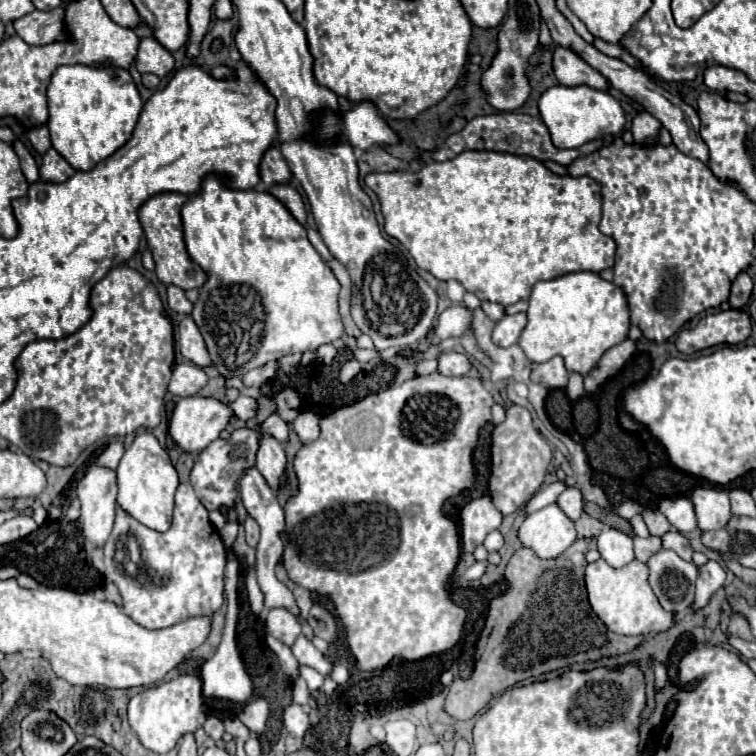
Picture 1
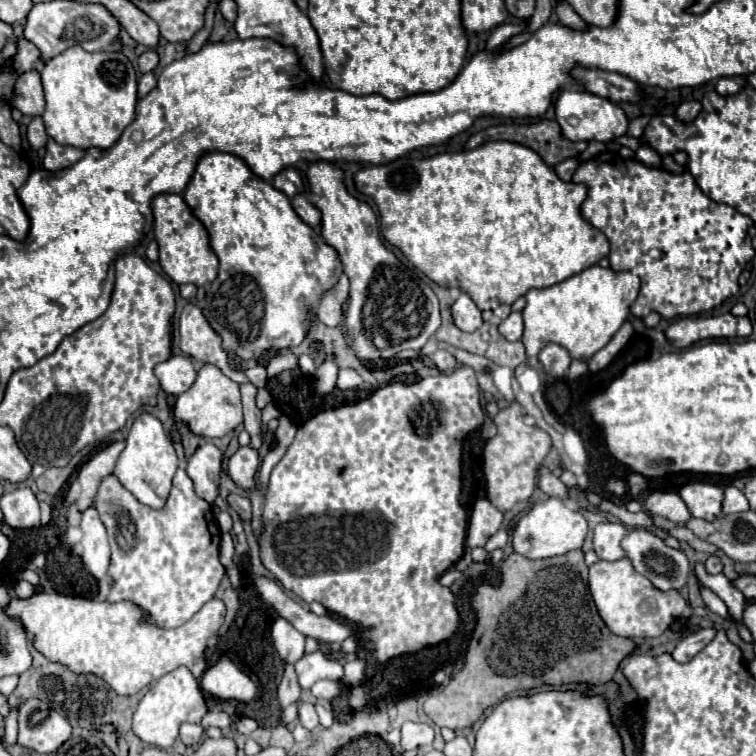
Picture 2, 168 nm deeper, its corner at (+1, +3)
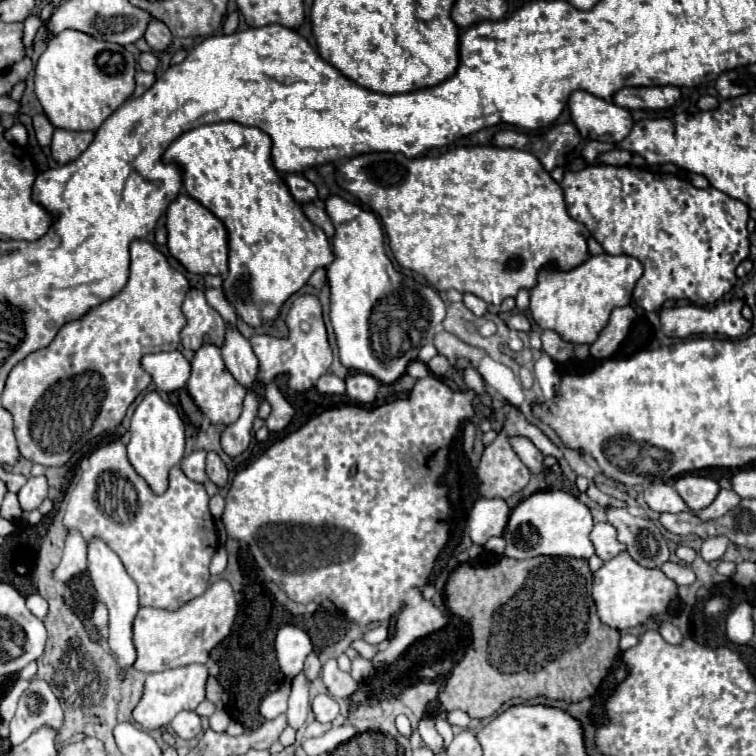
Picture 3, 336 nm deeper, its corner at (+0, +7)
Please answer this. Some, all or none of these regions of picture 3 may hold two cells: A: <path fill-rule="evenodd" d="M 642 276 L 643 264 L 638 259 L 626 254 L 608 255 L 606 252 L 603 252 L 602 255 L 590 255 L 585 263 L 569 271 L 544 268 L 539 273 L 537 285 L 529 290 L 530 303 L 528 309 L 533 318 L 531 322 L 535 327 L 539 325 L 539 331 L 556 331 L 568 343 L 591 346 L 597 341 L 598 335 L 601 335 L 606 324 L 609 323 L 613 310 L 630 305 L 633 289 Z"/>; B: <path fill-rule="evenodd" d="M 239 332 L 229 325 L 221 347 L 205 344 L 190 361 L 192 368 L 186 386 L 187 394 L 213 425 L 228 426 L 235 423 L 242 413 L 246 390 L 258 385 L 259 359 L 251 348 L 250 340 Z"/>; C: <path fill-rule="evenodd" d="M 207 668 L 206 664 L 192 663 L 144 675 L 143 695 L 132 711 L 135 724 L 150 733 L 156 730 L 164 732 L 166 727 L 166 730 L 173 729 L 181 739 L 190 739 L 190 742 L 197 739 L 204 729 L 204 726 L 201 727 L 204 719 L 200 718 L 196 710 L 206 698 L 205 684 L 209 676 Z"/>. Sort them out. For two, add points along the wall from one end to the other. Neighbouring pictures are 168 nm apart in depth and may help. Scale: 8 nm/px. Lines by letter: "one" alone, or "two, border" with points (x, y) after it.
A: one
B: two, border (220, 347), (226, 369), (245, 390)
C: two, border (195, 712), (192, 710), (181, 710), (170, 721), (169, 728)

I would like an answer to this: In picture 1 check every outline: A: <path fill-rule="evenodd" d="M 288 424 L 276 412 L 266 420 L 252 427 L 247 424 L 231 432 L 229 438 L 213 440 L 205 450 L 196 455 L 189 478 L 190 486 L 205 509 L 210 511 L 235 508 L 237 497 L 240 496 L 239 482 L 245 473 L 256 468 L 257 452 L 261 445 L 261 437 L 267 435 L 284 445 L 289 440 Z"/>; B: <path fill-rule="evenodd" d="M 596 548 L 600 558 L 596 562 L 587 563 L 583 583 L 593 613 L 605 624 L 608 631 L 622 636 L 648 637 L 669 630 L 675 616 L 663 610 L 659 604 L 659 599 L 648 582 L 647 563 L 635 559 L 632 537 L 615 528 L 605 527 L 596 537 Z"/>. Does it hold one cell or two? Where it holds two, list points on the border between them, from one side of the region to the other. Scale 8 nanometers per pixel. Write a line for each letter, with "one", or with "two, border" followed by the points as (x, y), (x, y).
A: one
B: two, border (600, 558), (602, 557), (616, 568), (634, 559)

